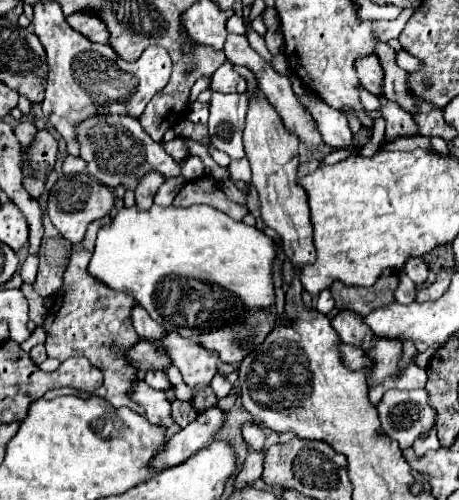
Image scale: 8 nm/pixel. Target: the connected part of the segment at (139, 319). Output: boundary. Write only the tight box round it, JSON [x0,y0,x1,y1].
[132,302,166,340]

